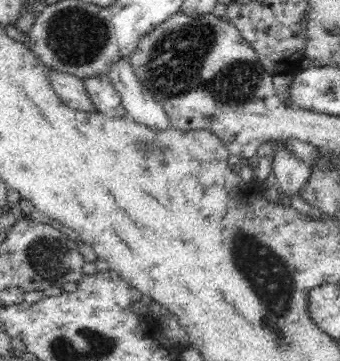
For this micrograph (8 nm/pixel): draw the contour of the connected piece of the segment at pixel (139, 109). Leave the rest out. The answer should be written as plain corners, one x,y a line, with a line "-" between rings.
123,57
119,60
109,69
107,76
121,96
121,103
126,111
124,115
128,119
157,131
169,129
171,122
169,122
169,116
165,112
165,108
137,79
130,58

